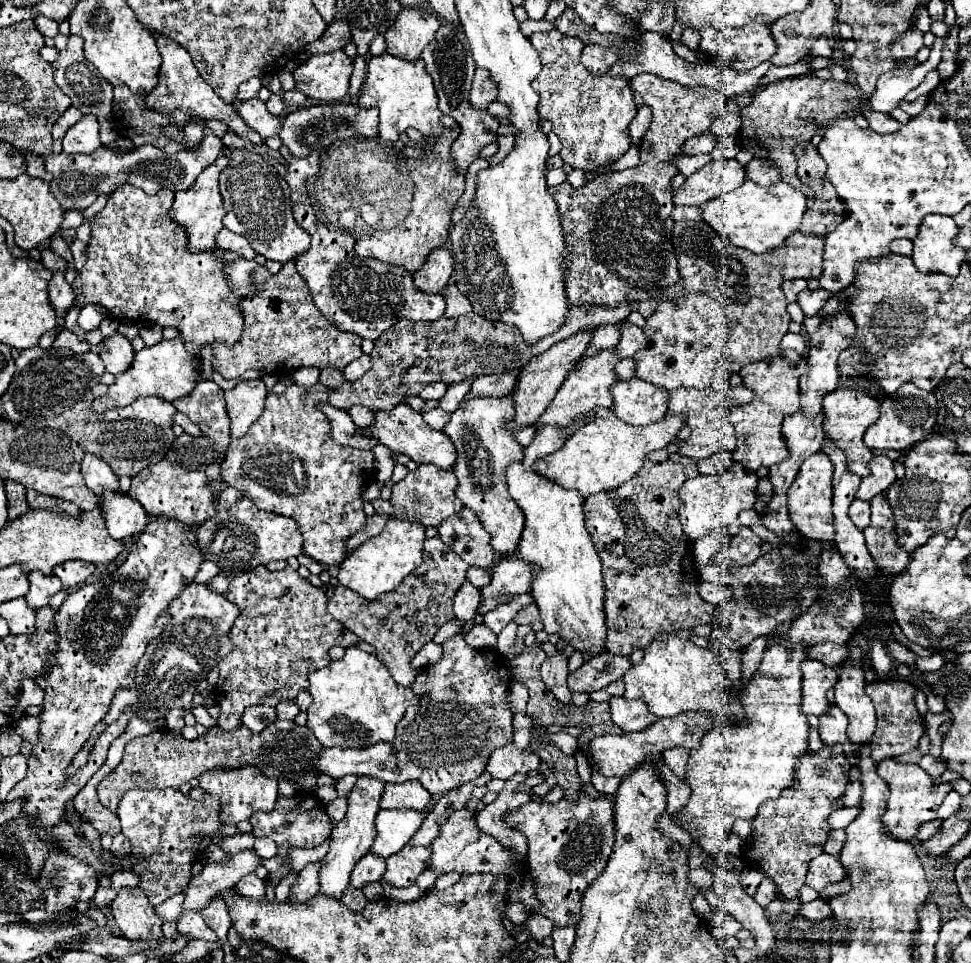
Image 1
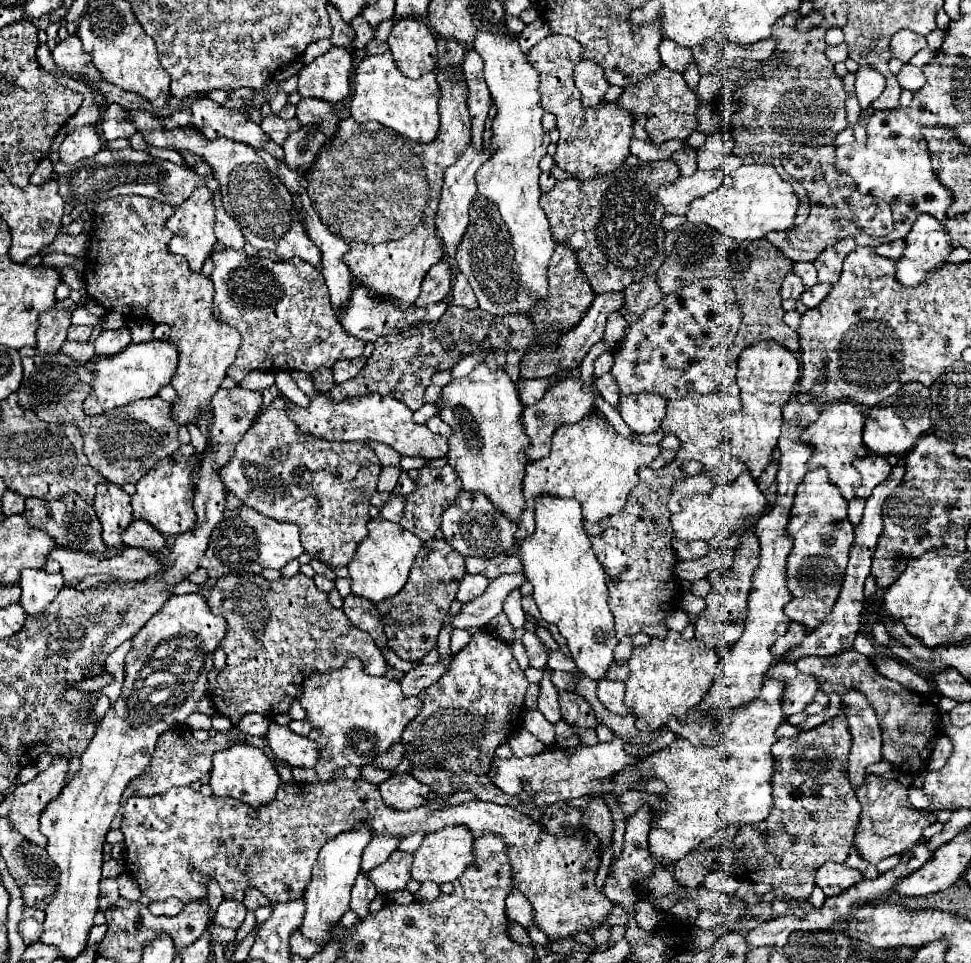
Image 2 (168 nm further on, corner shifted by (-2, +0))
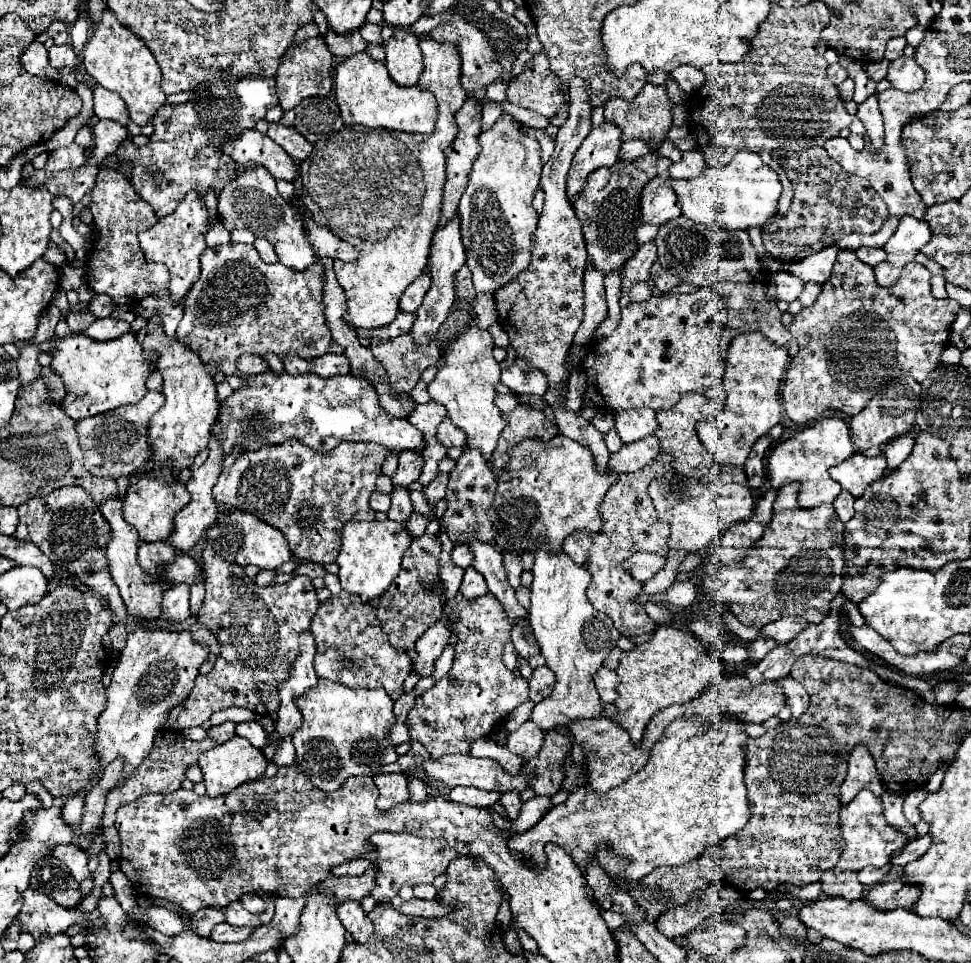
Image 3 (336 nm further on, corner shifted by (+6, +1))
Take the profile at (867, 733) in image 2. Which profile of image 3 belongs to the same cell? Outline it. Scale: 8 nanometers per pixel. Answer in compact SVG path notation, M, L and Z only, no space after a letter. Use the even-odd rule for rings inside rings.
M856 744L856 748L848 756L848 774L840 786L842 804L848 804L848 800L854 800L860 788L870 788L876 796L880 796L886 790L878 776L874 758L864 744Z

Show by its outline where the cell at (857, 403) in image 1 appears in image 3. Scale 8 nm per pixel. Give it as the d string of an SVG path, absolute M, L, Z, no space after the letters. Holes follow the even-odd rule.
M828 416L816 420L812 426L802 428L798 434L774 444L772 454L768 458L768 474L774 490L780 486L798 480L800 482L800 494L798 504L800 506L820 506L820 504L832 504L836 496L840 494L840 484L836 484L828 476L828 468L846 462L854 456L854 444L850 440L848 424L838 416Z

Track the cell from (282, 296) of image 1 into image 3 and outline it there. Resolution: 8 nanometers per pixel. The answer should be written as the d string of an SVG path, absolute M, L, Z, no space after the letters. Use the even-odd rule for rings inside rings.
M234 242L206 248L200 256L200 262L202 272L186 296L184 318L178 324L176 336L180 338L180 342L186 342L194 350L198 350L200 358L208 366L222 370L226 376L238 376L240 372L236 368L236 362L242 354L256 354L260 358L266 352L274 352L278 358L296 354L308 362L330 352L344 354L344 348L332 340L320 308L322 270L318 268L318 264L312 264L302 272L292 270L280 262L264 264L254 246Z

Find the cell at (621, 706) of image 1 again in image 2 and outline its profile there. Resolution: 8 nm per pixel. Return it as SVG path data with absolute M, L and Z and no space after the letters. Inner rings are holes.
M600 679L598 681L598 699L606 705L606 709L610 709L612 713L618 713L618 715L626 715L626 713L632 713L632 709L628 709L624 705L624 685L620 685L624 681L610 681L610 679Z

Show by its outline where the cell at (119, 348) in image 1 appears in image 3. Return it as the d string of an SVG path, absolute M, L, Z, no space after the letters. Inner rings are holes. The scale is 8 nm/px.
M100 318L100 320L94 320L94 324L90 324L84 334L92 340L114 340L122 334L130 332L130 324L128 322L122 322L122 320L116 320L116 318Z

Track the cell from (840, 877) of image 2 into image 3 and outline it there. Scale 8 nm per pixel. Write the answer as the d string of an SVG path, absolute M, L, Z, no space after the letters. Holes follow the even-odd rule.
M826 870L822 872L822 892L826 896L840 896L844 900L860 900L862 896L862 884L856 878L856 872L840 872L836 874L834 870Z

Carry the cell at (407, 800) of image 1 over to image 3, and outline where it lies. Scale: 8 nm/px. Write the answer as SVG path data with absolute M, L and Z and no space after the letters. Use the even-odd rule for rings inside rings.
M380 774L374 776L374 784L380 792L378 808L390 810L394 804L400 804L404 800L410 800L408 790L408 778L404 774Z

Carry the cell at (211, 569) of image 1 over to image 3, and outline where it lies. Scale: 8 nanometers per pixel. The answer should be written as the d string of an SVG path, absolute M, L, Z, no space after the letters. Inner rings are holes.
M180 582L174 584L172 588L168 588L164 592L164 600L162 600L162 616L168 620L186 620L190 616L188 610L188 602L190 602L190 584Z

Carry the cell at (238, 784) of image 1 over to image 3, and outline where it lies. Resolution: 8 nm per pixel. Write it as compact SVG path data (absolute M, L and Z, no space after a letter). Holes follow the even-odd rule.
M234 736L232 740L224 742L224 744L216 746L216 748L212 748L212 750L208 750L208 752L202 752L198 764L200 764L202 774L204 774L204 784L206 784L208 796L216 798L216 796L228 794L230 790L238 788L238 786L244 784L244 782L264 778L268 760L264 758L262 750L252 748L252 744L248 744L248 740L244 740L244 738L240 738L240 736Z

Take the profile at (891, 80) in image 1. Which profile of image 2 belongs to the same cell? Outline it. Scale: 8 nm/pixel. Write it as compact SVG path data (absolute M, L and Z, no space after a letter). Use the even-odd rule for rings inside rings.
M910 63L900 69L900 73L898 73L896 79L898 79L898 83L900 83L902 89L908 89L912 93L916 93L918 89L922 89L924 83L926 83L926 77L924 77L922 69L918 69L918 67L910 65Z

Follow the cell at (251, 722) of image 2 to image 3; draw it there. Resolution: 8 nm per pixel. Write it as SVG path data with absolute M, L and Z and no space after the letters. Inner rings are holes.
M224 722L224 724L220 724L220 726L212 726L212 728L208 730L208 734L210 734L210 738L216 740L218 744L224 744L226 740L230 740L230 738L236 736L236 722Z

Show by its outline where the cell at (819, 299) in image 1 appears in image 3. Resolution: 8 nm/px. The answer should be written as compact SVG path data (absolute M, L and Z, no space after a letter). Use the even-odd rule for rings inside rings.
M806 284L800 298L798 298L802 302L802 306L810 306L816 300L816 296L820 294L820 288L822 288L820 284Z

